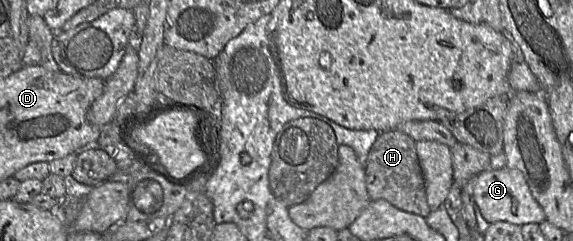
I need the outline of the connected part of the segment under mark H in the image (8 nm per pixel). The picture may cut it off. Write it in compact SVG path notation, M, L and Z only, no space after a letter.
M399 130L381 132L369 151L364 171L366 189L371 201L384 199L400 210L422 217L427 217L431 211L427 204L416 142L407 134Z

